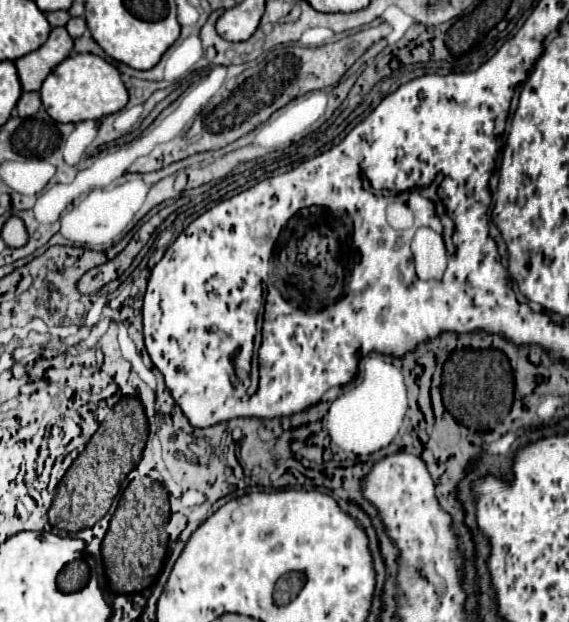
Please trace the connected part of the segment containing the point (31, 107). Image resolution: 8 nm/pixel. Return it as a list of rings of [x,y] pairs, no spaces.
[[[23,93],[17,103],[17,113],[19,117],[31,117],[39,111],[39,107],[41,107],[39,93]]]

